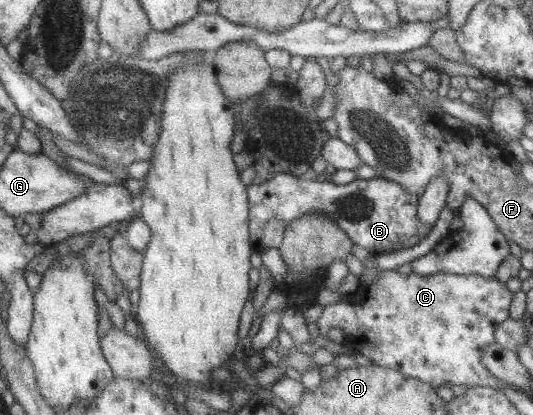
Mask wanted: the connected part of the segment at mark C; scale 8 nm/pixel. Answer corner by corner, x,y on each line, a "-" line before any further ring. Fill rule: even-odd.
385,270
370,282
360,280
356,292
351,296
324,305
315,324
318,333
326,337
330,328
346,331
345,344
351,351
357,349
359,354
370,359
372,364
395,369
406,377
423,381
433,388
452,383
465,385
466,388
486,386
497,389
500,387
500,380
482,366
480,353
486,345
495,343
494,329
508,318
512,294
505,283
494,278
452,273
400,275
398,271

